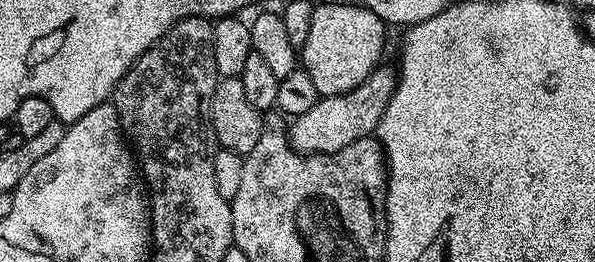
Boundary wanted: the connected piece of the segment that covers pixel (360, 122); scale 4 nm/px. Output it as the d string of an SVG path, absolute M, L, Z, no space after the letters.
M381 65L370 73L370 77L366 77L366 81L362 81L362 85L350 89L350 93L320 98L308 112L291 120L290 138L293 147L306 155L329 155L338 149L346 149L346 145L354 141L369 138L375 132L396 88L396 77L397 72L393 68L391 71L387 65Z

